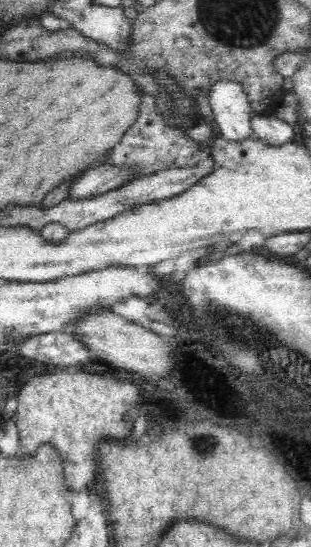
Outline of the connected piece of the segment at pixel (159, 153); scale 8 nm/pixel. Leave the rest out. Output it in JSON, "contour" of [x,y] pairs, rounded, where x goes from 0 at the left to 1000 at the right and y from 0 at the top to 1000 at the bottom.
{"contour":[[[469,174],[457,181],[453,205],[441,221],[399,243],[389,258],[357,271],[350,296],[408,303],[453,303],[447,322],[495,318],[508,311],[547,305],[605,307],[662,289],[675,280],[643,260],[630,260],[582,232],[559,234],[534,229],[521,214],[502,203],[495,177]]]}

